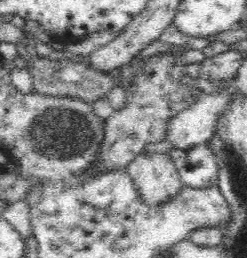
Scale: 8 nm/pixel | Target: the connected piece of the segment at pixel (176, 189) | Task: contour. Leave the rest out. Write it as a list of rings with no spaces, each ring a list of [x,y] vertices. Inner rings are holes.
[[[139,153],[127,166],[137,194],[147,205],[161,204],[183,190],[179,171],[169,153]]]

